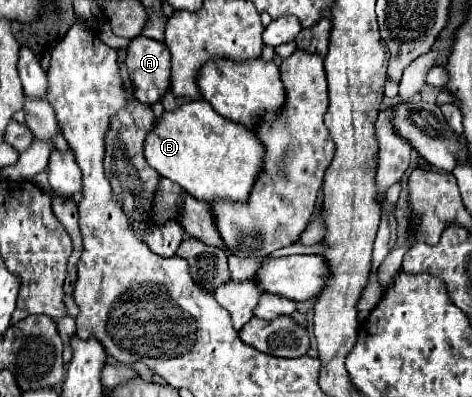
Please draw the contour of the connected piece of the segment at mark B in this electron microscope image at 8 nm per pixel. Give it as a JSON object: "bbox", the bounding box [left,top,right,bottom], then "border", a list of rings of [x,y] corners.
{"bbox":[144,100,264,202],"border":[[[192,100],[174,110],[164,110],[144,142],[146,162],[160,176],[170,178],[190,196],[204,202],[244,202],[256,172],[260,172],[258,168],[262,168],[262,156],[264,146],[256,140],[256,134],[244,124],[214,112],[206,100]]]}

